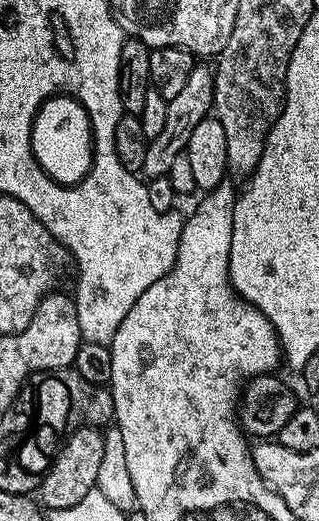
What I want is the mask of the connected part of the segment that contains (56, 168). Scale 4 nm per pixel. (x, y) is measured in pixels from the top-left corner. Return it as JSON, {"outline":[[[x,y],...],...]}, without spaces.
{"outline":[[[54,87],[54,91],[49,91],[47,95],[42,95],[42,99],[38,99],[36,109],[38,112],[32,125],[30,144],[40,169],[44,169],[52,181],[63,185],[84,181],[98,156],[94,114],[90,112],[90,107],[86,107],[86,99],[82,99],[82,95],[77,95],[75,91]]]}

